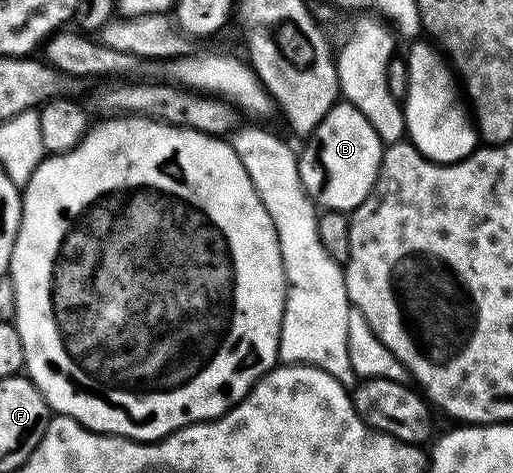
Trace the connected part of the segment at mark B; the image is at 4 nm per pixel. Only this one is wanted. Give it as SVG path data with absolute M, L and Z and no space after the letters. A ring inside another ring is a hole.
M338 101L304 143L297 164L299 181L303 181L307 197L318 208L352 213L371 193L381 168L383 144L379 133L371 129L371 121L367 121L355 105Z

